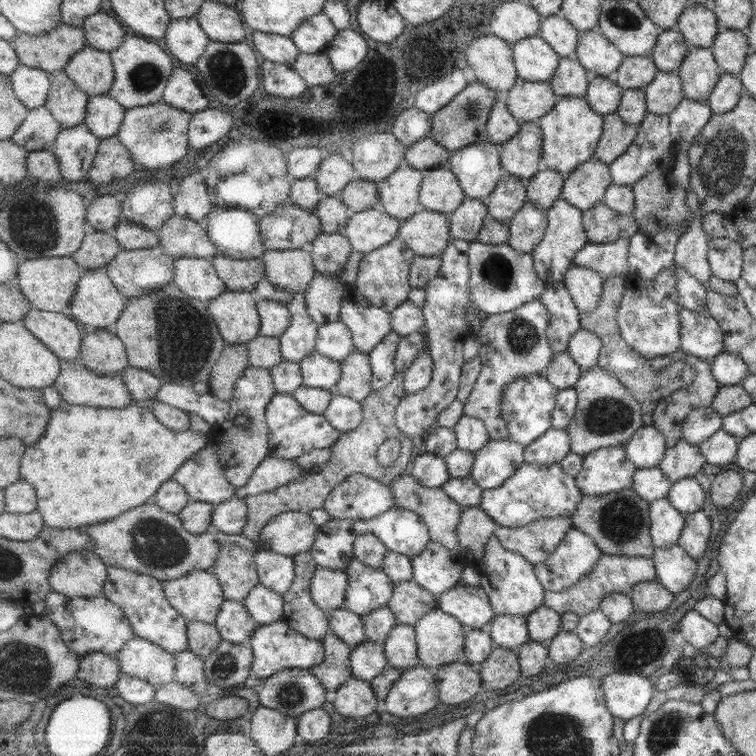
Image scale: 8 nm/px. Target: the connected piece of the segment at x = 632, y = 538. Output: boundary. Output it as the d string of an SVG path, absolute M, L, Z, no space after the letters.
M632 487L601 496L585 494L572 516L573 527L592 536L597 546L607 554L652 558L657 546L652 539L650 507L651 503L643 500Z

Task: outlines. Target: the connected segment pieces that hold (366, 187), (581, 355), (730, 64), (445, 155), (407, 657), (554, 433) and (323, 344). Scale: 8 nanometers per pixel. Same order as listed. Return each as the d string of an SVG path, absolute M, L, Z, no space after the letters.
M358 178L351 182L341 195L351 213L364 212L380 207L378 184Z
M581 328L581 331L573 335L567 351L577 364L588 370L601 364L601 354L605 349L606 346L596 333Z
M727 28L717 33L709 49L722 72L735 77L741 72L745 57L750 52L744 31Z
M428 136L418 140L406 151L406 164L422 172L446 167L450 164L452 151Z
M399 622L384 643L390 668L405 672L421 665L415 627Z
M551 427L535 443L525 449L525 463L547 467L561 463L572 451L572 441L566 430Z
M341 320L321 325L316 350L330 359L342 363L356 351L353 335Z

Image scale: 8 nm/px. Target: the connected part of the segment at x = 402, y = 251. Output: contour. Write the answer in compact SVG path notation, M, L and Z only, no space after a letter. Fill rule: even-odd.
M398 235L385 247L379 248L371 254L365 254L353 288L368 297L371 304L392 313L401 303L409 300L408 296L413 289L410 284L410 275L416 256L415 251L409 248L405 244L405 240Z

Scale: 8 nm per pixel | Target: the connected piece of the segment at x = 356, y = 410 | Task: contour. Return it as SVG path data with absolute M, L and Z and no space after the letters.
M335 393L332 402L324 413L328 421L343 433L354 431L364 420L364 407L353 397Z

